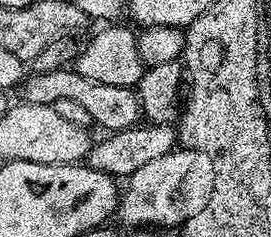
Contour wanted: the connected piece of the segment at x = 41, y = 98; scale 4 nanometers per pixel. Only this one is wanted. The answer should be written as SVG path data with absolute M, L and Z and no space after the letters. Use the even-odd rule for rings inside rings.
M67 66L57 70L28 75L21 85L22 92L22 99L28 104L52 105L61 98L81 102L81 105L85 106L86 113L92 119L92 125L99 126L100 124L108 133L134 128L141 120L139 94L135 88L105 86L105 82L93 82Z

